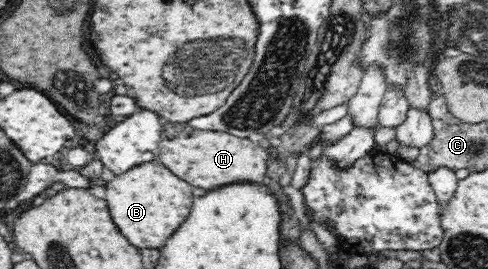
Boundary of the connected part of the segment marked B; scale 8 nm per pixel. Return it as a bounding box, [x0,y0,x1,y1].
[107,159,193,249]

